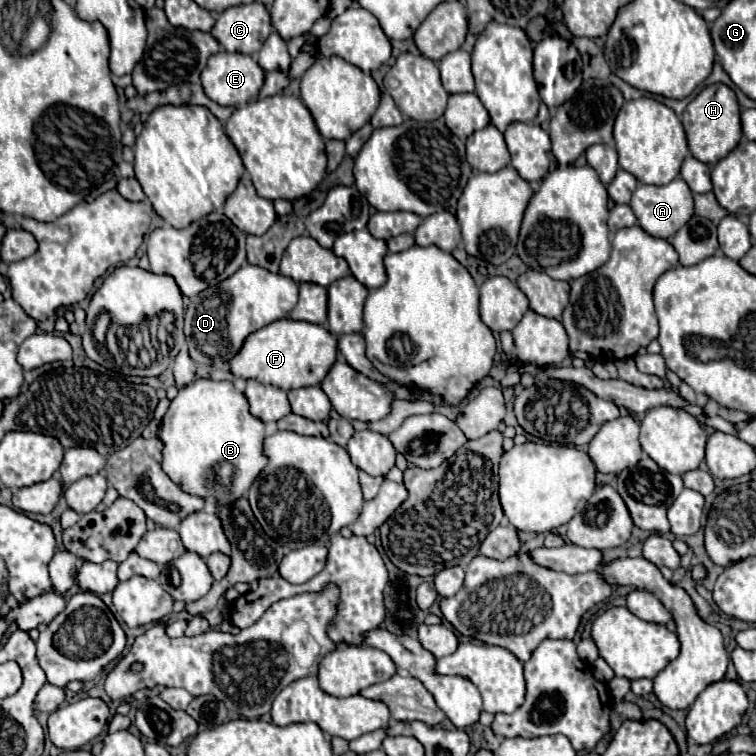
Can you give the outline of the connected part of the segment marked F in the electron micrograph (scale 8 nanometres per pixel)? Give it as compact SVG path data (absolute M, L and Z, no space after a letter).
M285 317L251 333L243 349L231 359L231 371L237 377L259 379L261 383L269 383L285 391L319 385L331 365L337 361L339 351L335 351L335 339L337 337L331 335L323 325L303 323Z

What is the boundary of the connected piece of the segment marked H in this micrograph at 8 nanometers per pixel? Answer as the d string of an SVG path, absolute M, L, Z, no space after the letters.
M715 83L705 87L683 111L681 115L681 123L685 127L687 133L687 141L689 141L689 149L691 155L697 157L703 163L715 165L719 159L723 159L729 151L733 151L741 139L741 121L739 121L741 109L737 103L735 93L723 85L723 83Z

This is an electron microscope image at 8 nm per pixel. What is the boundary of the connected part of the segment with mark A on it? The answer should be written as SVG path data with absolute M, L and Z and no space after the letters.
M675 177L671 183L667 185L639 185L637 191L631 197L631 209L639 219L639 225L653 237L661 237L661 239L669 239L673 237L691 217L693 217L693 193L687 187L687 183L683 183L681 177Z

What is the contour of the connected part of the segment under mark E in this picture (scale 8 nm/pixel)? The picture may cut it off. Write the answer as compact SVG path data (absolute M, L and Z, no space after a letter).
M219 51L219 53L211 55L207 67L203 69L201 83L203 83L205 95L211 101L215 101L223 107L243 107L245 103L259 97L259 91L265 83L265 71L259 67L259 63L251 55Z

